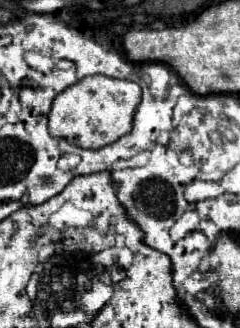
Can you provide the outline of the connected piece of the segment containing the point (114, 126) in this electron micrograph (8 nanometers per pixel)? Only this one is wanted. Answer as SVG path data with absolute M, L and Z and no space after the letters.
M86 76L62 90L48 112L50 134L64 138L80 148L102 148L132 130L132 116L140 104L142 90L132 80L118 80L110 76Z

